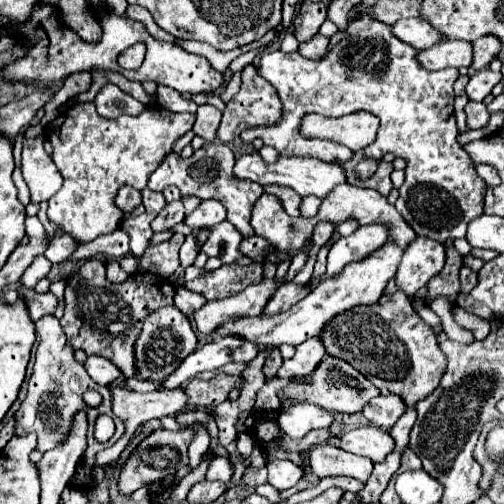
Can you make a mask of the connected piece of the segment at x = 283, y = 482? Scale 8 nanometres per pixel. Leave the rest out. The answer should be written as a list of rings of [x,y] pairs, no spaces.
[[[267,458],[267,470],[269,470],[269,484],[275,486],[277,490],[295,486],[303,476],[303,468],[293,464],[291,460]]]

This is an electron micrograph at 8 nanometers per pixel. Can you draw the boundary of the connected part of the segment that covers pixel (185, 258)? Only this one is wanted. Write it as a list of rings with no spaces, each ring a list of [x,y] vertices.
[[[190,234],[185,238],[179,251],[180,265],[183,269],[193,265],[197,257],[197,246],[195,246],[195,235]]]

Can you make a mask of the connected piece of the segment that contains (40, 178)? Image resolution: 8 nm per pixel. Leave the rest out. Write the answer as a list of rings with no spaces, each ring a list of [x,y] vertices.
[[[43,138],[23,142],[21,170],[35,204],[49,200],[63,186],[63,176],[59,174],[51,156],[45,152]]]

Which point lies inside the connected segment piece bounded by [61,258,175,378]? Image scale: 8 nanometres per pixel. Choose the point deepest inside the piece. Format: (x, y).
(103, 318)

